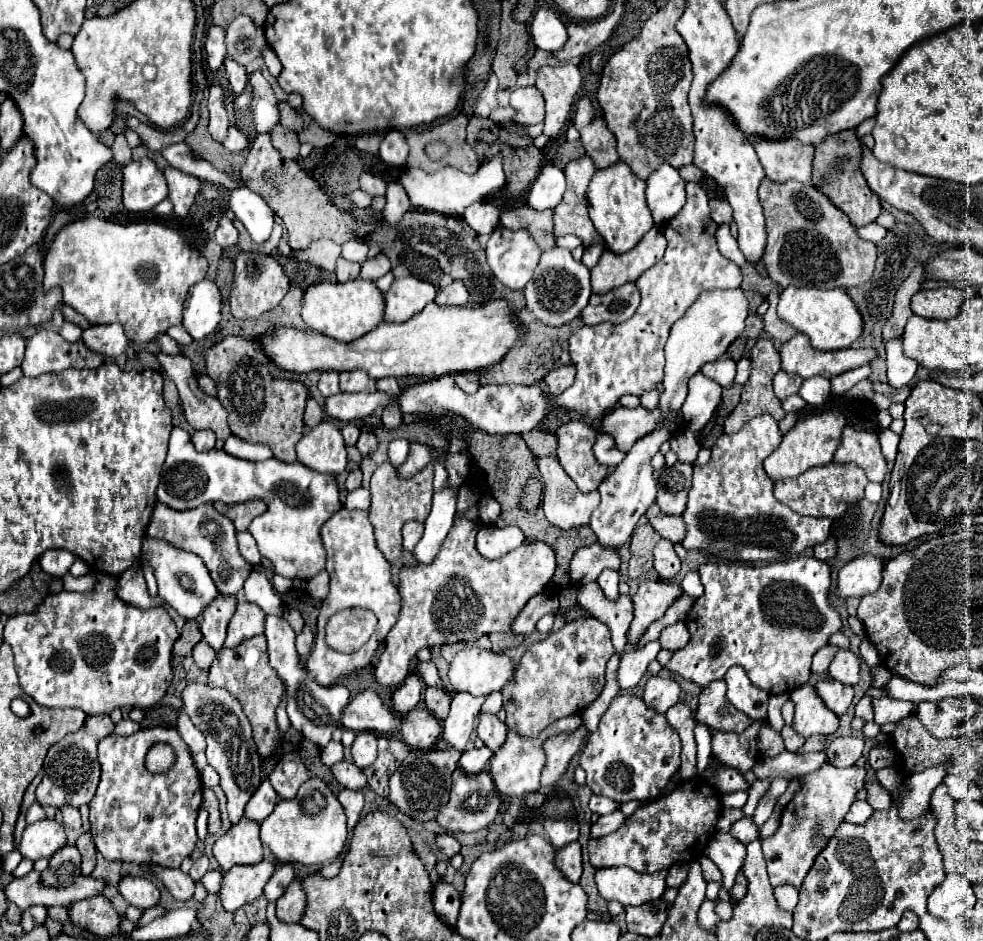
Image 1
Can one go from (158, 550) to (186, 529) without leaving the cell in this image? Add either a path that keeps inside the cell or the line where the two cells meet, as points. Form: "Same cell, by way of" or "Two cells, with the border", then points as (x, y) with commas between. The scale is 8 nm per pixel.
Two cells, with the border (147, 536), (152, 537), (152, 539), (167, 541), (178, 549), (199, 555), (204, 560), (206, 567), (208, 567), (210, 575), (221, 594)

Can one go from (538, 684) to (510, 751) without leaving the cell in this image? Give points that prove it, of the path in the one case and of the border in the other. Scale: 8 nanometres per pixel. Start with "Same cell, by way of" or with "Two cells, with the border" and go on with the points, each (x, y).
Two cells, with the border (508, 730), (534, 738), (540, 736), (540, 733), (543, 733), (554, 721), (580, 714)

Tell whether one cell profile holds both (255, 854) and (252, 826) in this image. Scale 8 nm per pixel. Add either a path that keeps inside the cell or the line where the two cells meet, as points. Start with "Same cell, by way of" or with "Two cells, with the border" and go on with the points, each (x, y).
Same cell, by way of (245, 841)

